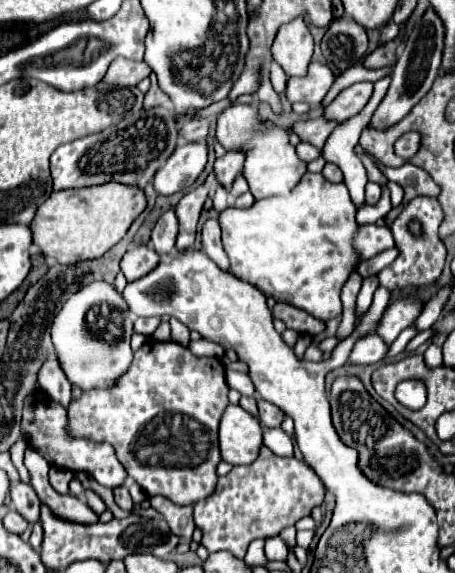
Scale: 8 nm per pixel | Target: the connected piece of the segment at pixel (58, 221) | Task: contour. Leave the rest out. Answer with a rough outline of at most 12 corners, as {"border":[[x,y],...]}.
{"border":[[107,182],[53,192],[31,230],[47,258],[103,256],[147,208]]}

